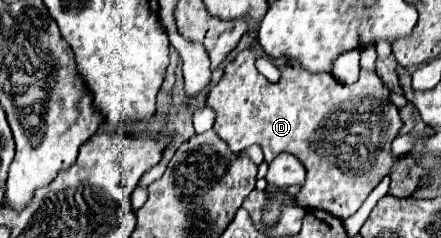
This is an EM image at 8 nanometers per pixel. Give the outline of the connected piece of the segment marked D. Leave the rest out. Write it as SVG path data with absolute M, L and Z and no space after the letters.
M256 43L240 51L238 57L226 65L220 83L210 89L206 105L216 113L214 131L234 153L260 143L268 163L286 151L296 155L304 167L308 167L308 181L296 195L302 207L318 207L338 219L348 219L360 209L364 199L386 173L392 173L390 193L396 197L410 197L416 187L422 185L424 169L420 169L412 157L398 161L390 155L390 143L398 135L402 123L396 105L392 105L388 97L380 99L382 93L374 95L374 89L366 89L364 85L362 91L370 91L364 99L370 99L370 103L376 105L368 105L368 111L352 109L350 85L338 83L330 73L312 75L298 63L280 59L276 65L282 77L278 83L272 83L258 73L258 57L268 55Z

